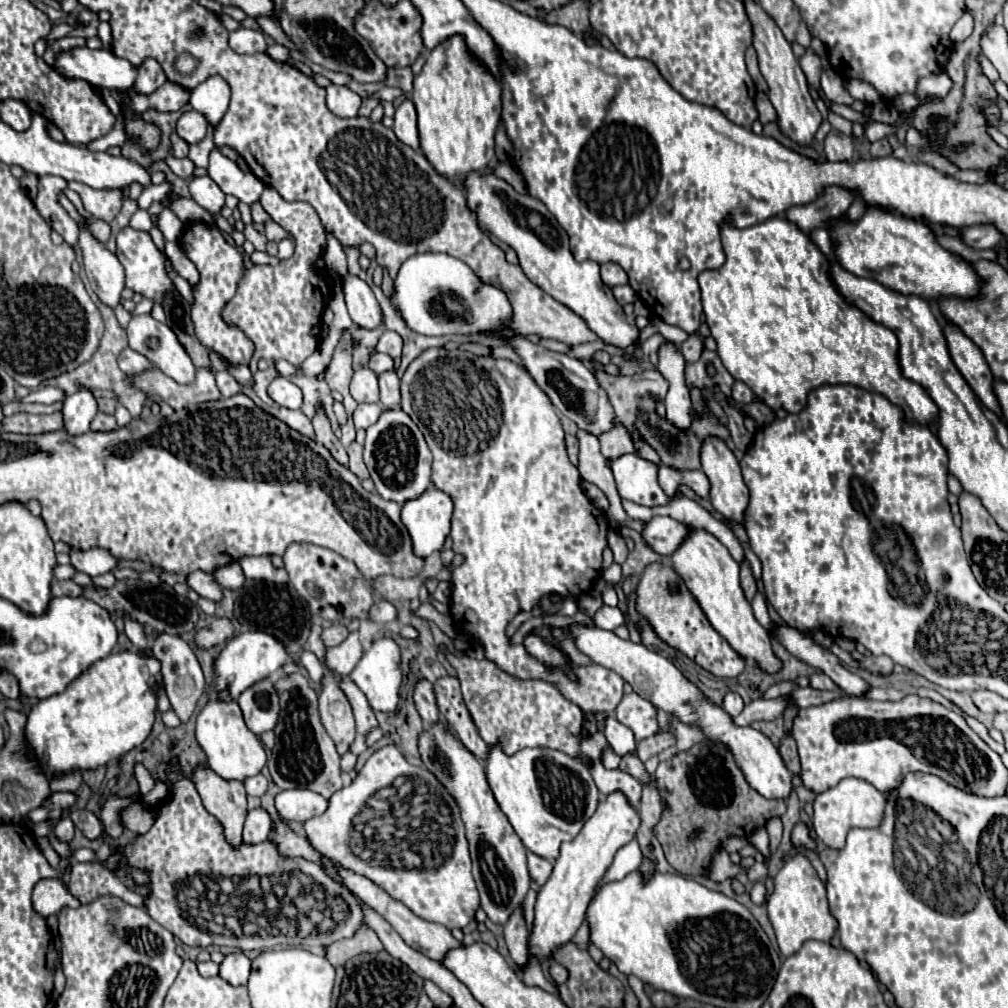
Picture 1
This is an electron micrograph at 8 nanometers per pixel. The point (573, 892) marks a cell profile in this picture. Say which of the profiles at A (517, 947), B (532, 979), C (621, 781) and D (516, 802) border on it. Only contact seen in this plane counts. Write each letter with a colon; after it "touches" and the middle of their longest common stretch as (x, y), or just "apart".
A: touches (527, 945)
B: touches (535, 959)
C: touches (625, 796)
D: touches (579, 830)

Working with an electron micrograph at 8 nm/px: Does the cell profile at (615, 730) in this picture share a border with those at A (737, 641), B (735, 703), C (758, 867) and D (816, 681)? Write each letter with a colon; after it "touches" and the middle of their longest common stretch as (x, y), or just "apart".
A: apart
B: apart
C: apart
D: apart

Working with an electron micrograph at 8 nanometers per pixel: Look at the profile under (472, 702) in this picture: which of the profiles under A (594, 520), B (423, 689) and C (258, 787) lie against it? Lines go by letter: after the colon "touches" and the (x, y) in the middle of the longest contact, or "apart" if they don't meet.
A: touches (536, 678)
B: apart
C: apart

